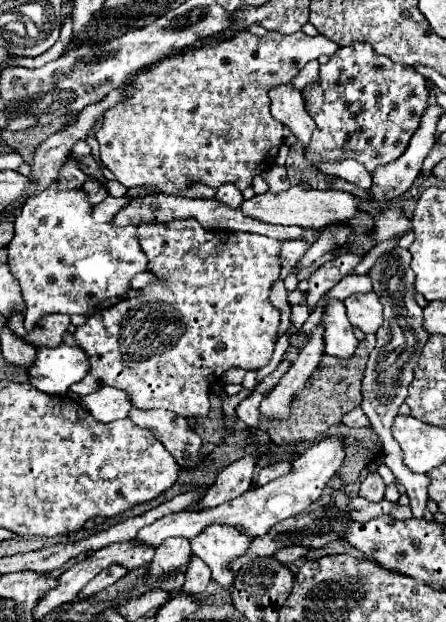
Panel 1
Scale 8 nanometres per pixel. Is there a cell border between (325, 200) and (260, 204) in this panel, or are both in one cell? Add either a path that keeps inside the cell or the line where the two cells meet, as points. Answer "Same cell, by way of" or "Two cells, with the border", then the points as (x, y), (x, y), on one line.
Same cell, by way of (293, 205)

